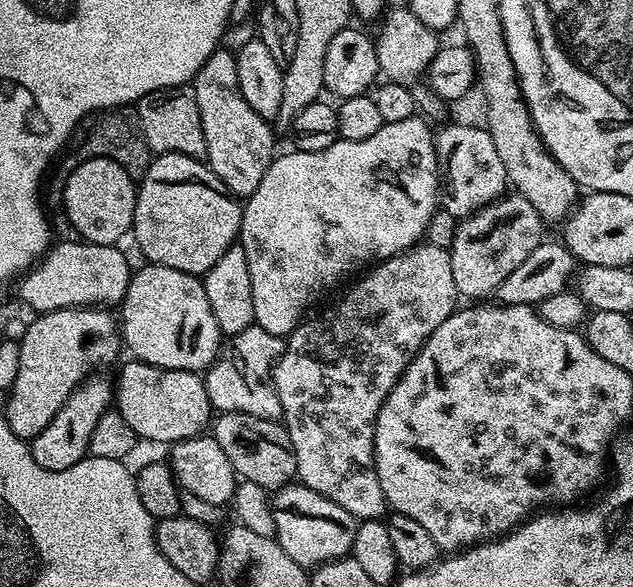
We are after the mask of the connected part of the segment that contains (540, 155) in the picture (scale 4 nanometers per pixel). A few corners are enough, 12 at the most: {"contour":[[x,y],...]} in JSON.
{"contour":[[505,38],[477,43],[485,127],[518,196],[562,222],[581,186],[531,122]]}

